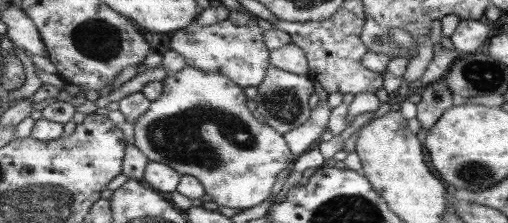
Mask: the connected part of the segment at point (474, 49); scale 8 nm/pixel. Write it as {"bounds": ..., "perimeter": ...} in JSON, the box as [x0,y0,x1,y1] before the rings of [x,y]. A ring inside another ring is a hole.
{"bounds":[451,19,492,55],"perimeter":[[[463,19],[451,38],[462,55],[474,54],[480,52],[484,44],[489,44],[486,42],[491,40],[490,34],[492,34],[492,28],[488,23]]]}

